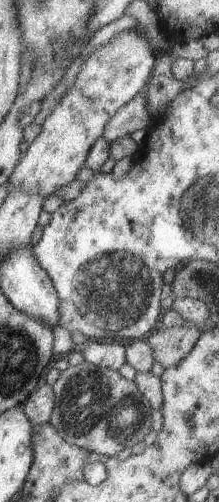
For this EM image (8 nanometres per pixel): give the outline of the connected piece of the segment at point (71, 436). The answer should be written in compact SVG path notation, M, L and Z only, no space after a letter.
M83 361L78 365L69 365L60 372L59 378L53 382L55 406L49 424L70 445L97 453L104 457L117 457L121 450L131 448L144 440L152 431L149 401L140 393L134 381L125 379L119 371L98 367Z

